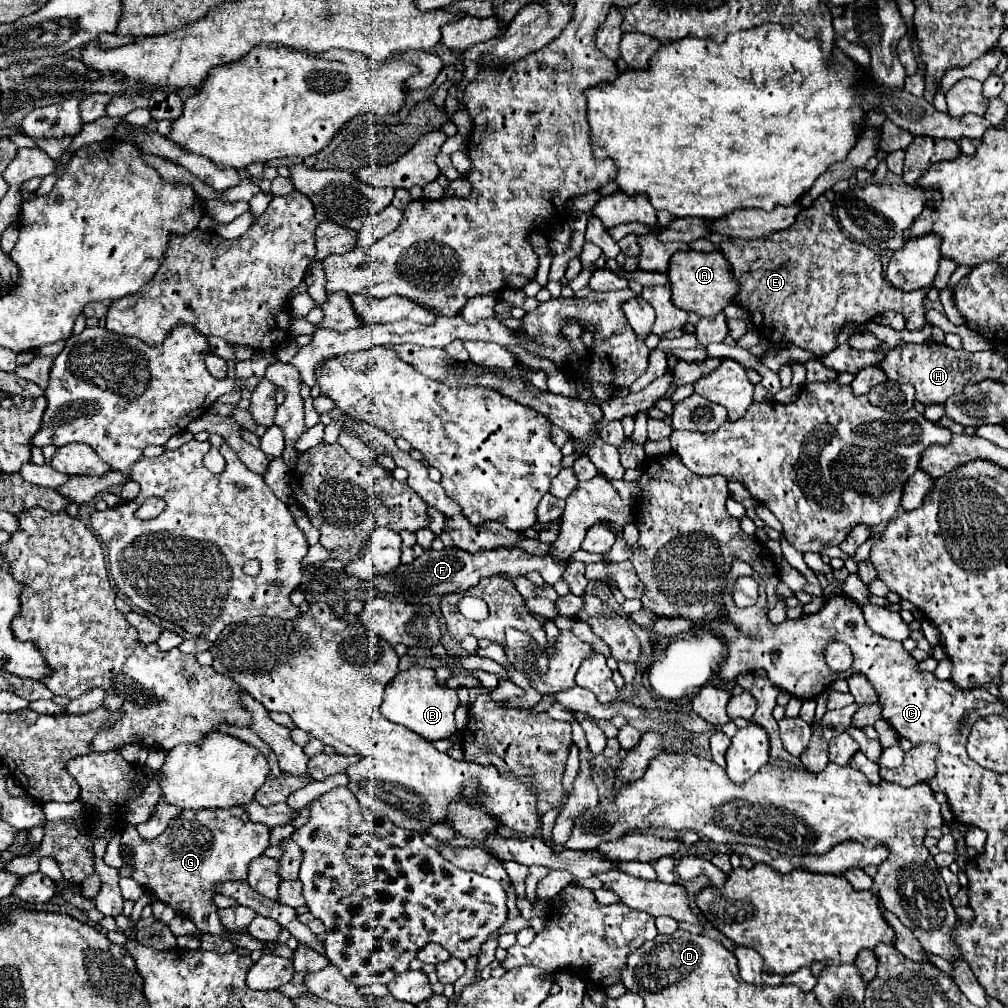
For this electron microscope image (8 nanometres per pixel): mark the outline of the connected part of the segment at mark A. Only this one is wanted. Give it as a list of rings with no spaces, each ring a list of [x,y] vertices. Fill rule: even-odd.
[[[675,252],[669,262],[669,282],[671,282],[671,298],[673,304],[687,312],[697,312],[699,316],[715,316],[725,306],[733,304],[735,294],[739,292],[739,284],[733,278],[731,264],[723,258],[721,252]]]

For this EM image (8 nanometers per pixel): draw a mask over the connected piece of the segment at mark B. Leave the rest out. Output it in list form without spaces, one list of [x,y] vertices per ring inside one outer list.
[[[409,668],[405,672],[399,672],[385,690],[385,700],[383,700],[383,716],[395,724],[401,724],[419,736],[423,736],[429,742],[449,738],[451,734],[457,732],[455,728],[455,718],[453,712],[459,706],[459,698],[455,690],[443,686],[443,682],[437,680],[435,672],[431,668]]]

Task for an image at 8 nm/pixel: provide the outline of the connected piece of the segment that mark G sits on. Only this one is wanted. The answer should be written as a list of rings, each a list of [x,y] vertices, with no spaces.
[[[233,806],[231,810],[183,810],[177,818],[169,822],[163,834],[159,834],[153,840],[143,840],[135,826],[127,826],[121,834],[121,846],[127,846],[129,850],[129,866],[131,866],[131,878],[145,886],[157,900],[165,900],[177,916],[189,918],[201,932],[205,934],[217,934],[221,938],[231,940],[239,948],[247,950],[263,950],[267,942],[251,938],[247,932],[233,934],[219,922],[219,908],[213,902],[213,896],[217,894],[217,882],[229,882],[229,880],[245,880],[249,862],[265,852],[269,846],[269,826],[253,824],[241,806]]]

